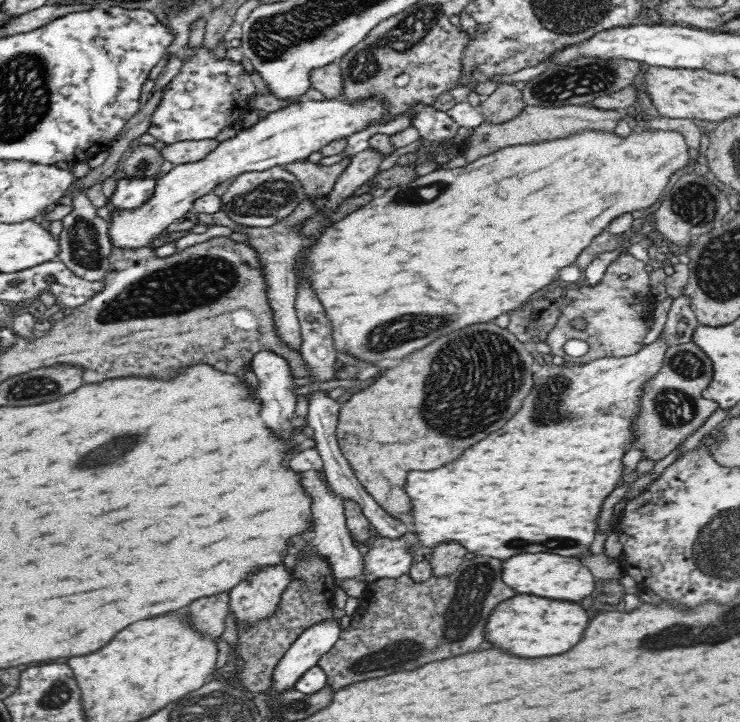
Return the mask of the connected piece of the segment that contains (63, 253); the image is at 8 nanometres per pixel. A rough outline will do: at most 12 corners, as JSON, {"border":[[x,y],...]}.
{"border":[[84,190],[68,203],[57,259],[79,278],[103,280],[108,223]]}

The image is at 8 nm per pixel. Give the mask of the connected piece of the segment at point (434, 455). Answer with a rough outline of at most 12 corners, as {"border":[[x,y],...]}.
{"border":[[495,322],[436,338],[342,404],[362,486],[408,514],[516,414],[531,348]]}

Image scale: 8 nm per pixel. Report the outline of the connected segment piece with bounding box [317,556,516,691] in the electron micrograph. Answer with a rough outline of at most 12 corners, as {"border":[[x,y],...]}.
{"border":[[502,562],[366,586],[327,686],[472,652],[516,592]]}

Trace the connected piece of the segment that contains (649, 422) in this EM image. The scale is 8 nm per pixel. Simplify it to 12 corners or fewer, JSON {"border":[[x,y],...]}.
{"border":[[666,349],[631,424],[643,458],[666,458],[718,410],[712,360]]}

